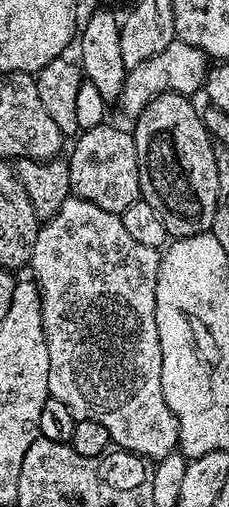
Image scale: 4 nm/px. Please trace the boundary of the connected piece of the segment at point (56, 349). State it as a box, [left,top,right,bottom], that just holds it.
[30,196,180,462]

